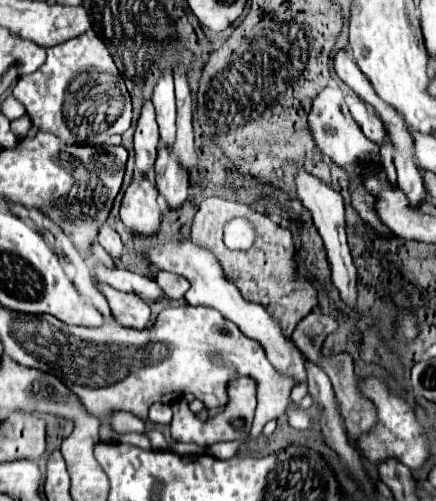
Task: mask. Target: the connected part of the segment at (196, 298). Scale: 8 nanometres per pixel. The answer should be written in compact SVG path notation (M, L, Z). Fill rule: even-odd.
M185 238L185 240L167 242L167 244L157 244L155 248L151 248L145 254L145 258L155 268L181 274L181 276L185 276L189 280L191 288L187 290L185 300L191 306L203 304L203 306L211 306L211 308L219 310L223 314L223 318L235 322L243 334L253 336L253 340L259 340L261 342L261 346L267 352L267 358L271 360L271 364L279 372L285 372L285 374L289 372L289 374L297 376L299 382L305 380L305 362L307 362L307 356L303 352L299 352L299 348L293 344L293 340L287 338L281 332L281 324L279 324L277 318L273 318L273 314L269 314L261 304L255 304L255 302L245 300L241 296L241 292L237 292L237 286L227 280L221 264L219 264L219 260L213 256L213 252L209 252L209 248L205 248L201 244L195 244L191 238Z

